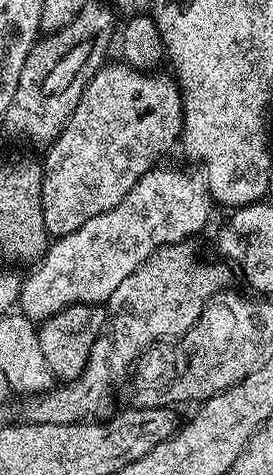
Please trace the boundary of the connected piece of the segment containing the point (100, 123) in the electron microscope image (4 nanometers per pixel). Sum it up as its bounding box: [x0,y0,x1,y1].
[43,61,183,236]

